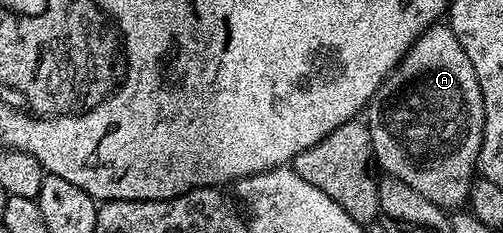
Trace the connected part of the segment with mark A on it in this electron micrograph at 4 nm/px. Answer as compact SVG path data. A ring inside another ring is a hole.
M444 23L431 25L378 87L366 106L367 113L372 155L387 176L402 179L406 187L414 187L418 195L426 195L430 203L445 211L455 210L467 202L484 138L484 100L478 75L474 75L474 67L470 59L466 59L466 51L462 51L462 43L458 43L452 28Z

